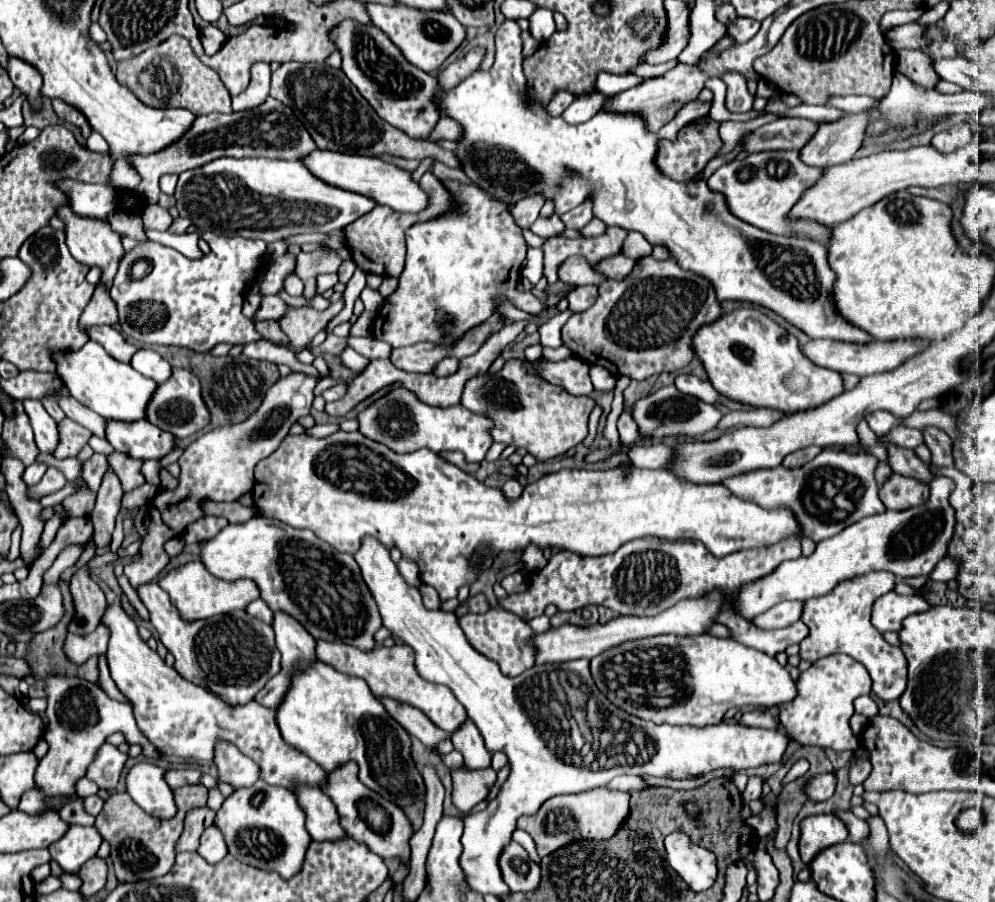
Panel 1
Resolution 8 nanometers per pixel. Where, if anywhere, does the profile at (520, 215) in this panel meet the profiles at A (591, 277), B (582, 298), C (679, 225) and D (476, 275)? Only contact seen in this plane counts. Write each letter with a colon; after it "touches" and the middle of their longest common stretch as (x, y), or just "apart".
A: apart
B: apart
C: touches (528, 196)
D: touches (514, 220)

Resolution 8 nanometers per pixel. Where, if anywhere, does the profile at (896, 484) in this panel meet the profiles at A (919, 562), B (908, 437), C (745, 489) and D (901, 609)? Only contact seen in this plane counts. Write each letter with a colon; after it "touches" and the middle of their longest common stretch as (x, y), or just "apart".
A: touches (913, 505)
B: apart
C: touches (880, 498)
D: apart

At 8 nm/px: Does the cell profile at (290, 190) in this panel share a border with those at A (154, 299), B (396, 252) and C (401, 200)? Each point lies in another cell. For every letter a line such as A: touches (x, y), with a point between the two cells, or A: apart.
A: touches (234, 235)
B: touches (360, 217)
C: touches (334, 185)

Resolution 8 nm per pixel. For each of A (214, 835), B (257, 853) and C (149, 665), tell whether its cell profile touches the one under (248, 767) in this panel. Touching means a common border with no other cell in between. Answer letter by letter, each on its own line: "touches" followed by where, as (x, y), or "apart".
A: apart
B: touches (247, 786)
C: touches (240, 751)

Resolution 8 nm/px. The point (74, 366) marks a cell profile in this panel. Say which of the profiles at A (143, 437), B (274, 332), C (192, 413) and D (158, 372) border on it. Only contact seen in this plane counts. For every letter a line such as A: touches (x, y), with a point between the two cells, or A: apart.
A: touches (125, 421)
B: apart
C: touches (148, 401)
D: touches (142, 373)

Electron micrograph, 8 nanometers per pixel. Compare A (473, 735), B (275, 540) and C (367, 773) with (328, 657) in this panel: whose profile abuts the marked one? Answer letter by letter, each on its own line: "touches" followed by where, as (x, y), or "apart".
A: touches (460, 726)
B: touches (347, 643)
C: touches (349, 674)

